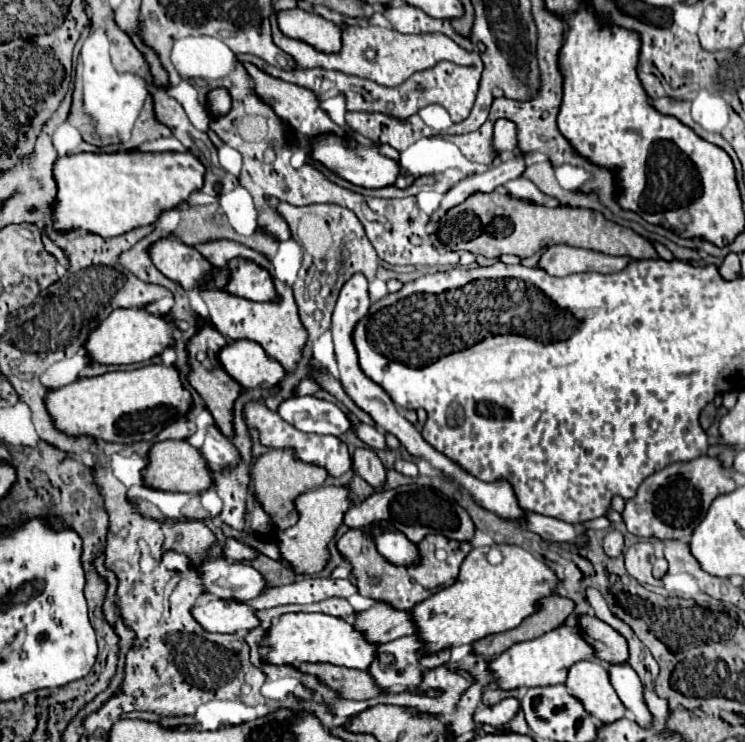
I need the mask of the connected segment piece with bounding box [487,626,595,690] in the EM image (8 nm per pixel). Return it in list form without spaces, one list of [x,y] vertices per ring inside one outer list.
[[[559,626],[539,638],[527,640],[527,642],[517,642],[499,658],[491,660],[487,668],[495,674],[497,688],[499,690],[517,690],[521,686],[535,688],[535,686],[555,686],[563,684],[567,678],[567,666],[583,660],[583,658],[595,658],[595,652],[587,642],[583,642],[581,630],[579,628],[567,628]]]

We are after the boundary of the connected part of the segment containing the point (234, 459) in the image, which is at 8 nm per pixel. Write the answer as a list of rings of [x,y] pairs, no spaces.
[[[215,426],[207,428],[205,444],[203,444],[201,452],[211,468],[229,468],[229,466],[235,466],[239,462],[237,450],[227,440],[227,436],[223,436]]]

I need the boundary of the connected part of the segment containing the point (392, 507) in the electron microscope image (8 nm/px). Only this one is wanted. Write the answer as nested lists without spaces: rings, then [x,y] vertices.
[[[399,486],[393,490],[379,490],[371,494],[367,500],[363,500],[357,506],[351,506],[345,512],[343,524],[349,528],[365,528],[371,522],[385,520],[393,524],[397,530],[403,530],[411,542],[421,542],[423,536],[427,534],[441,534],[445,538],[453,538],[459,542],[471,542],[475,536],[475,524],[469,518],[469,514],[451,498],[443,496],[441,492],[433,488],[423,488],[423,486]]]

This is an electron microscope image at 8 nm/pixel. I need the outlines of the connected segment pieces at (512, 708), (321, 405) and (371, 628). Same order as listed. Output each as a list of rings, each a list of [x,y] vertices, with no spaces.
[[[505,698],[495,706],[483,706],[479,712],[473,714],[473,722],[477,726],[491,724],[491,726],[503,726],[507,724],[519,710],[519,702],[515,698]]]
[[[315,396],[283,400],[277,408],[277,414],[303,432],[341,436],[351,430],[351,422],[347,422],[347,416],[339,406]]]
[[[379,602],[363,612],[357,612],[353,628],[357,632],[361,632],[369,644],[385,644],[385,642],[391,642],[391,640],[401,638],[401,636],[411,636],[411,622],[407,622],[407,614],[411,614],[411,612],[391,610],[391,606],[383,606]]]

